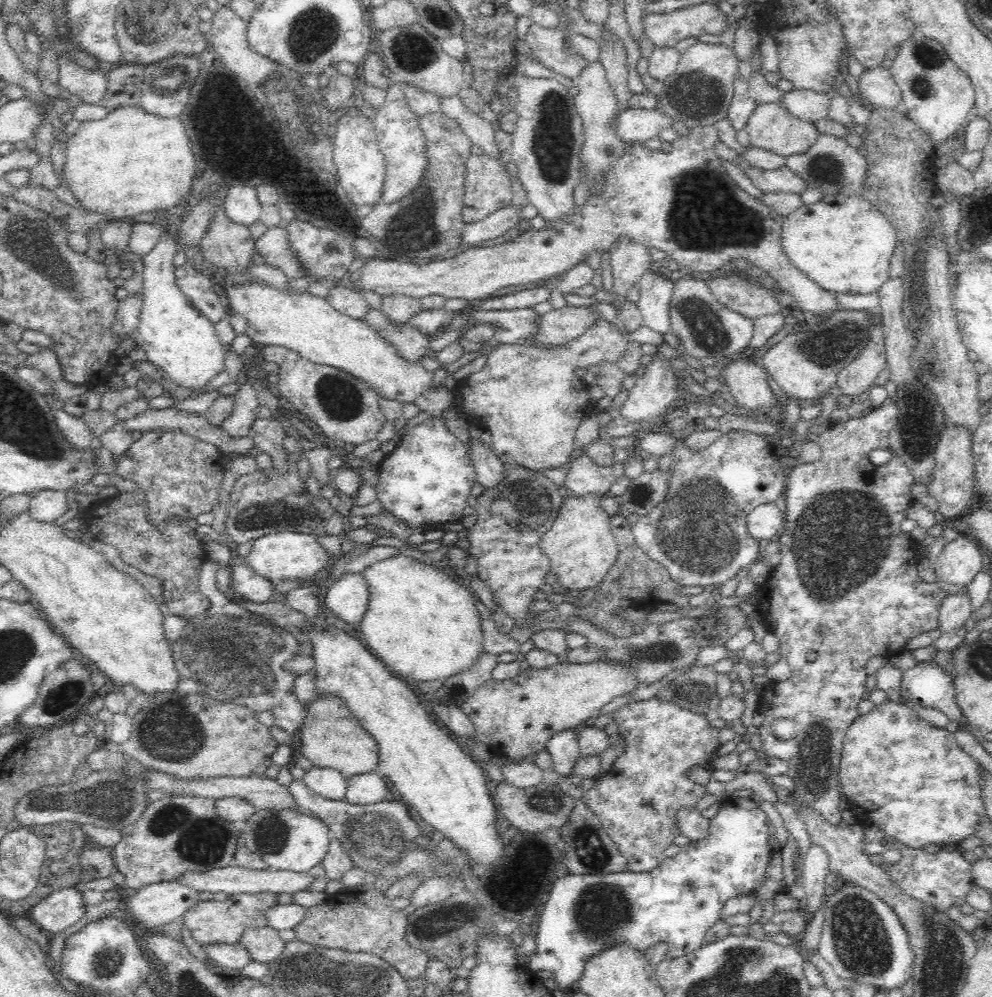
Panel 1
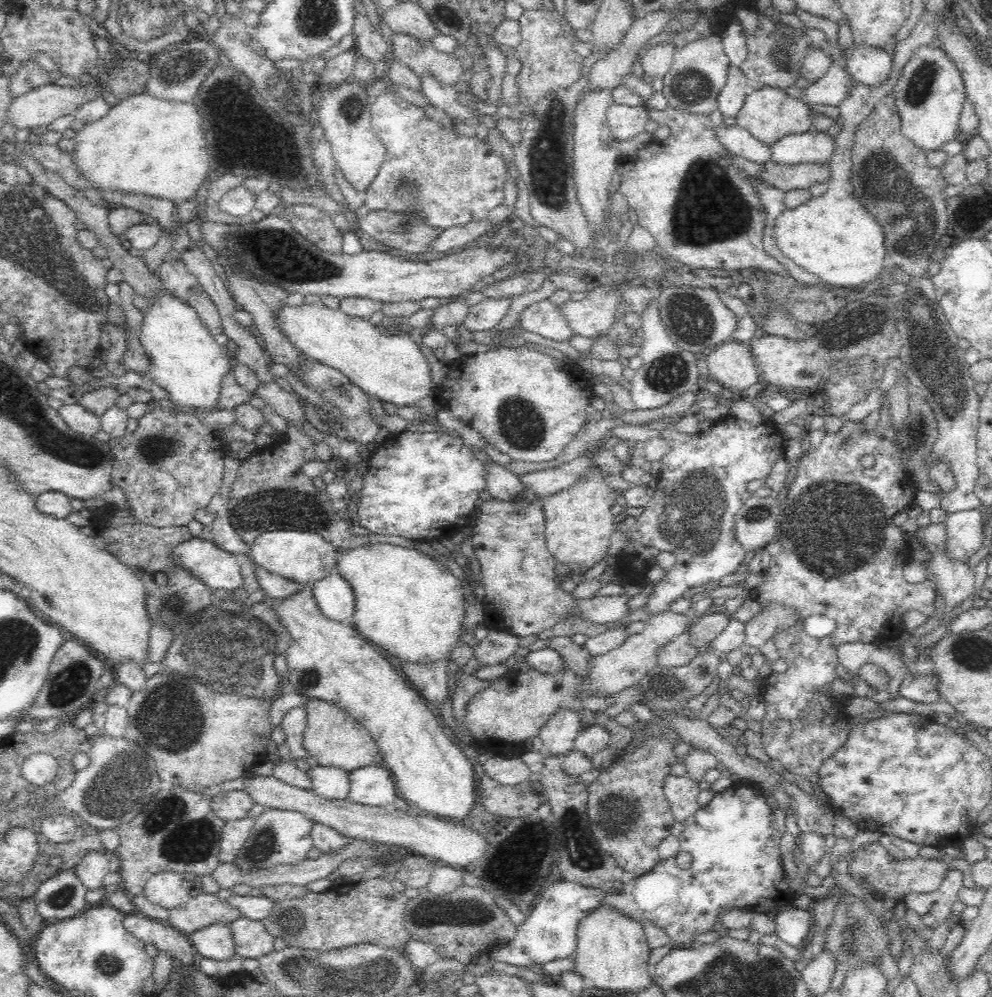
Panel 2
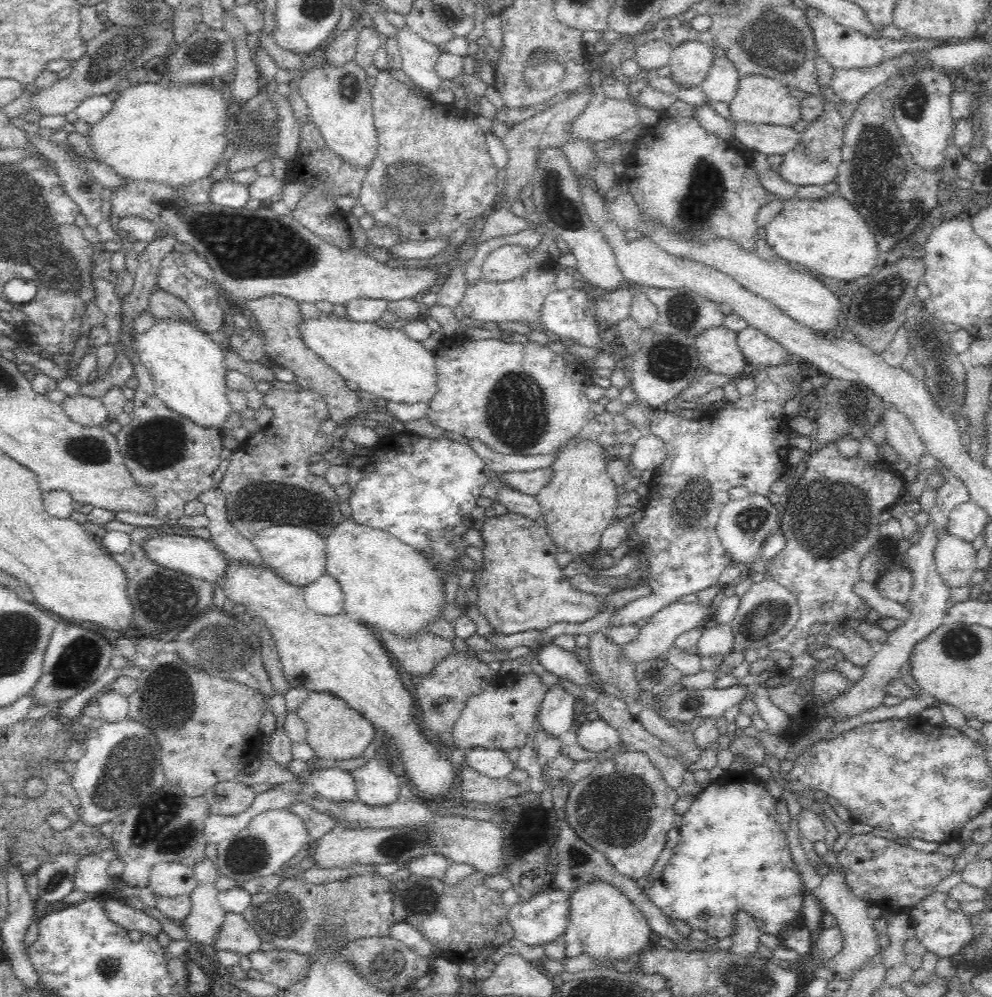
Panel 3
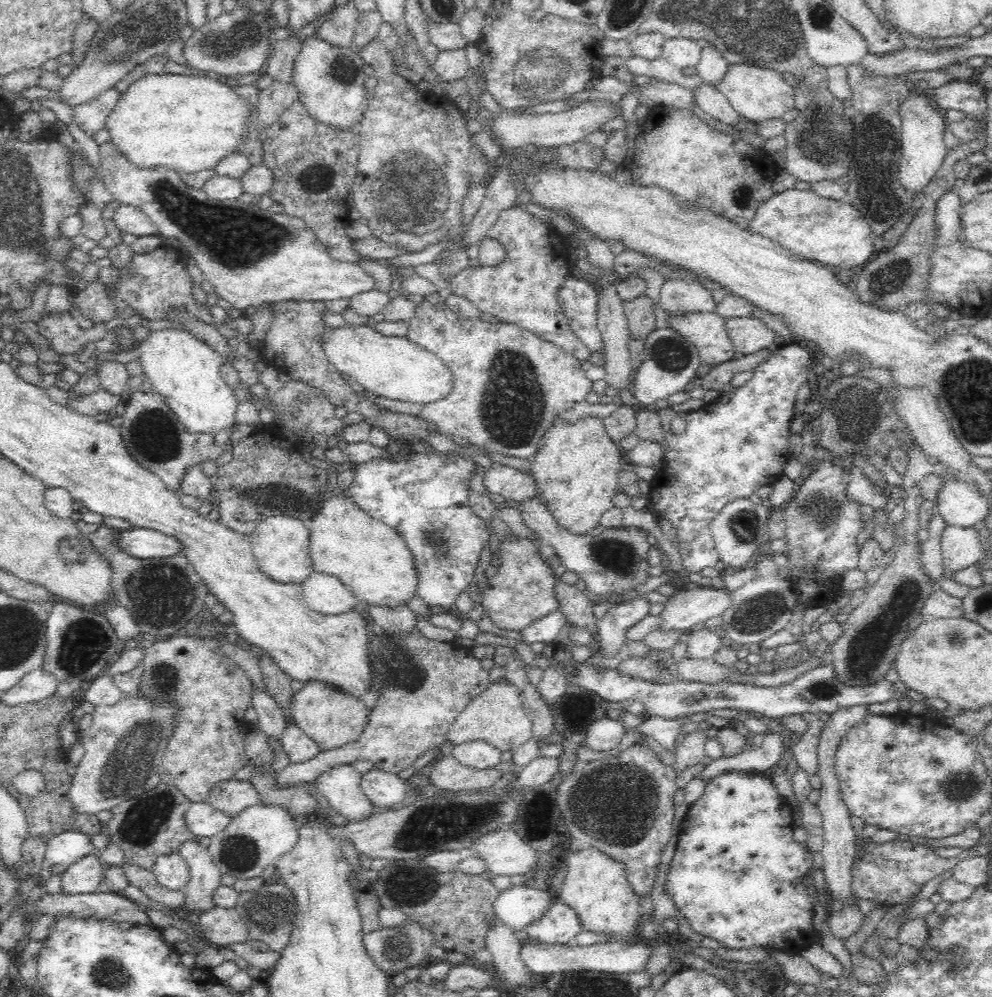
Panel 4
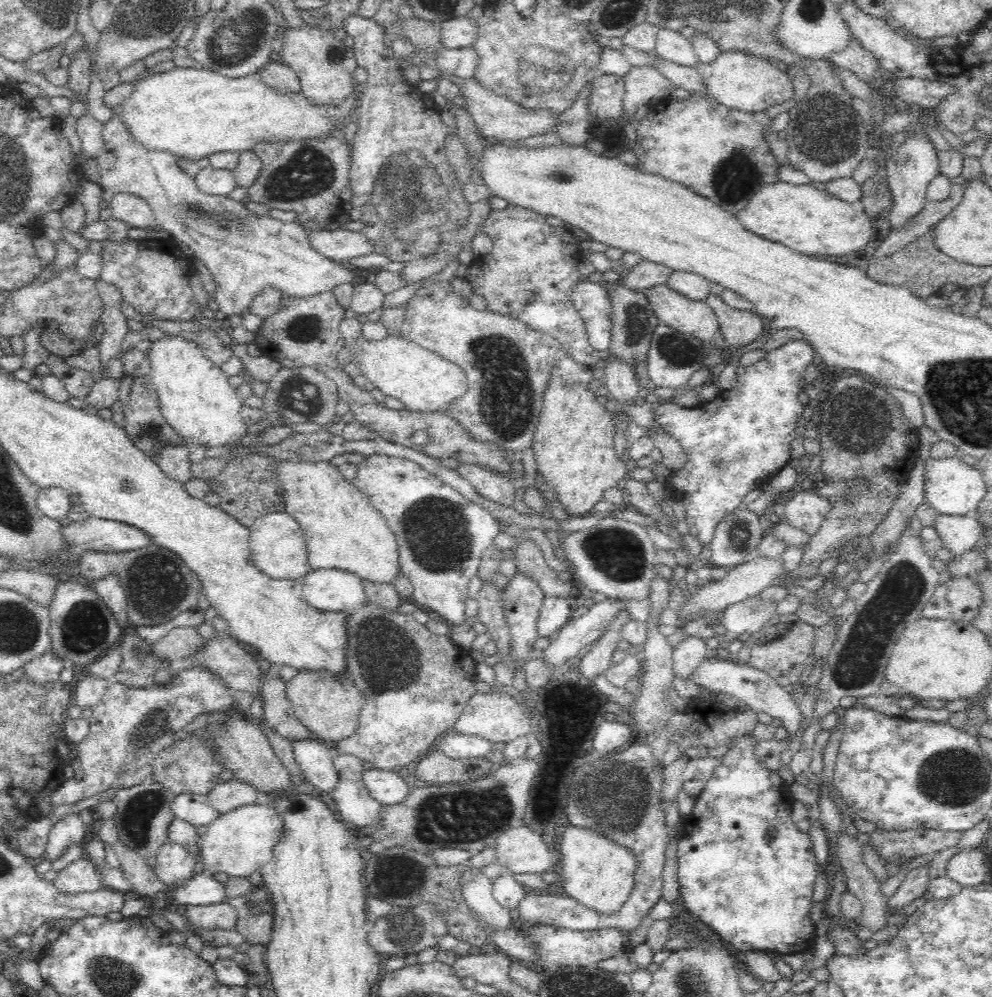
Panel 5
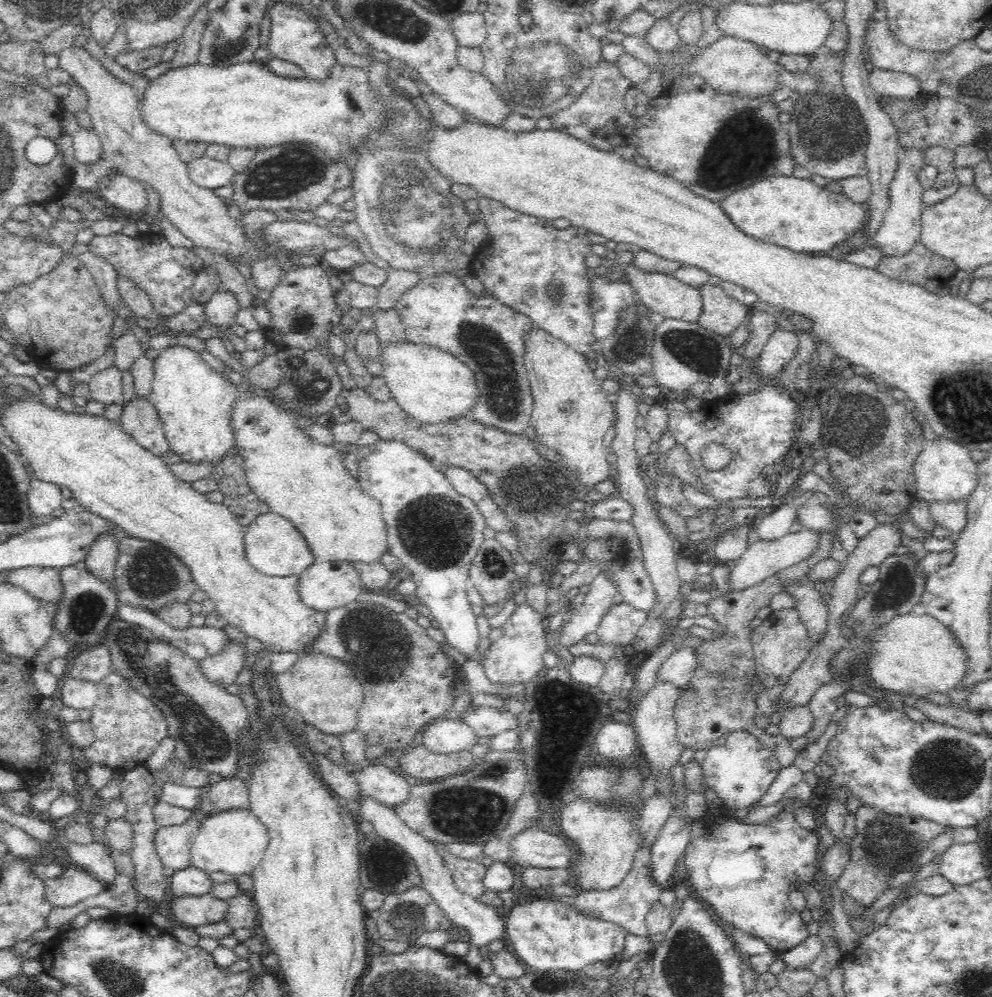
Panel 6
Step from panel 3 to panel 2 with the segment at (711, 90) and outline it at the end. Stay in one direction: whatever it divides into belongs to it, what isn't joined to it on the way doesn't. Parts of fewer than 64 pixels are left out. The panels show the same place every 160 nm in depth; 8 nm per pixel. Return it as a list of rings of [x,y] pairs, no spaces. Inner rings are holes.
[[[730,66],[726,82],[718,91],[717,108],[720,109],[723,117],[736,118],[750,90],[746,75],[739,68]]]

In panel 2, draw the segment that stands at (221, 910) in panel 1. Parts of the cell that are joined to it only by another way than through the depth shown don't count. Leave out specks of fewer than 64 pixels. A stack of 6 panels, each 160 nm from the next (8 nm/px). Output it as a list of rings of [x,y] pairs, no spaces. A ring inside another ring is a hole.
[[[202,892],[191,896],[184,904],[171,908],[167,912],[166,924],[187,937],[193,930],[210,923],[220,922],[228,925],[240,916],[235,908],[220,902],[215,894]]]

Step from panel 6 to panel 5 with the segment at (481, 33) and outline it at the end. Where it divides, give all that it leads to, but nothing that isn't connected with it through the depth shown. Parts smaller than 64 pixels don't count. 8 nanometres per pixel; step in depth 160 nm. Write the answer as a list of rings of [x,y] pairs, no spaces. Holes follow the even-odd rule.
[[[458,16],[441,24],[441,38],[445,48],[473,47],[479,34],[479,22],[470,16]]]

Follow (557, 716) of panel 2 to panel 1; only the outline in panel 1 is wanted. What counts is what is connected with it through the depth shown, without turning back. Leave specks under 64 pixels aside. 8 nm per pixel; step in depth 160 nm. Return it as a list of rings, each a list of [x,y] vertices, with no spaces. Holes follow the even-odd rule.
[[[568,727],[554,733],[546,742],[545,750],[552,761],[551,769],[559,775],[572,775],[571,768],[575,760],[581,756],[577,733],[578,729]]]

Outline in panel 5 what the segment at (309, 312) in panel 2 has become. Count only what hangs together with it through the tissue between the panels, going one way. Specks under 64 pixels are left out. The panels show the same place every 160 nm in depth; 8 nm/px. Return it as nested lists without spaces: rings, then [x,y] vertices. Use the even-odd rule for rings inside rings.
[[[388,335],[374,342],[368,342],[360,336],[349,345],[352,357],[356,355],[353,362],[363,376],[386,396],[399,400],[409,411],[440,413],[462,398],[468,390],[466,374],[460,365],[401,335]]]

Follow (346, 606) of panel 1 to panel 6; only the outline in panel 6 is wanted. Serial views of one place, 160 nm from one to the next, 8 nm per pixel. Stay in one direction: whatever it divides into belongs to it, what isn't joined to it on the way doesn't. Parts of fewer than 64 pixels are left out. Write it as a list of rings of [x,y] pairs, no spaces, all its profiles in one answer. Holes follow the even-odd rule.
[[[315,560],[299,576],[299,596],[302,603],[315,612],[326,613],[336,608],[343,608],[356,602],[364,591],[359,574],[351,563],[339,561]]]

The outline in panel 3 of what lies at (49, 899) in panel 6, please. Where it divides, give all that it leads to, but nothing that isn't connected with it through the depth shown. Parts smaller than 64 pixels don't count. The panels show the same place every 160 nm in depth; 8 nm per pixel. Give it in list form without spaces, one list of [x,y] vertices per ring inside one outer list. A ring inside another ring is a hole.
[[[89,854],[78,860],[74,873],[73,890],[90,897],[108,893],[112,878],[107,873],[108,861],[98,854]]]

